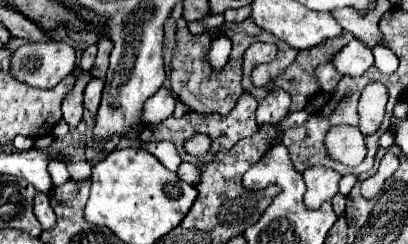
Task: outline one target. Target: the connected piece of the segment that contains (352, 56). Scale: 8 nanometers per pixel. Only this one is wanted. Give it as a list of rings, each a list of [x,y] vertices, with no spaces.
[[[352,40],[332,58],[332,64],[344,76],[362,76],[374,64],[374,56],[360,40]]]

